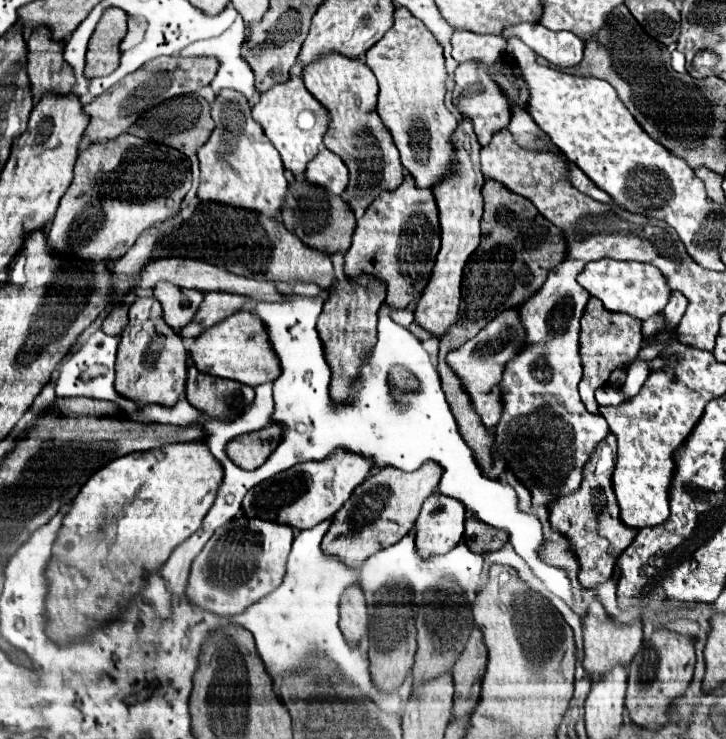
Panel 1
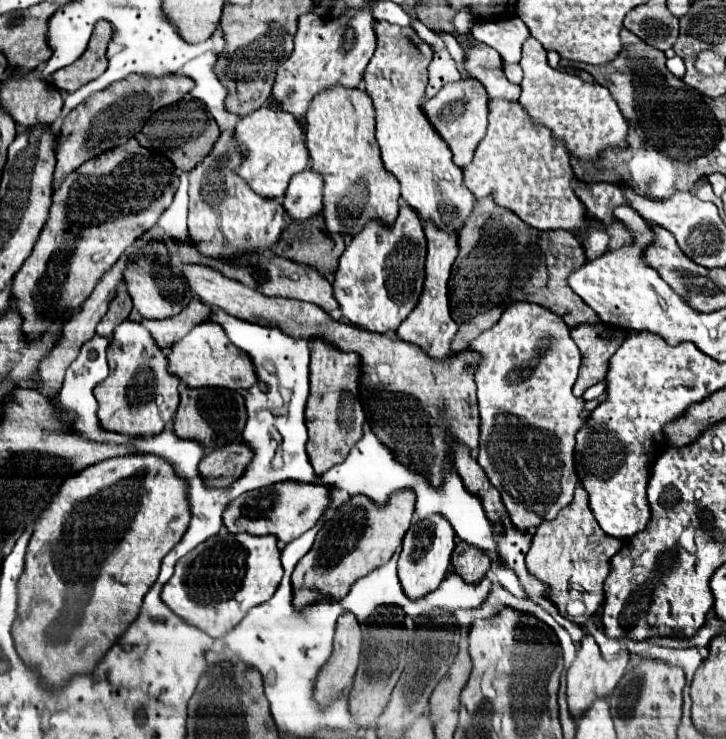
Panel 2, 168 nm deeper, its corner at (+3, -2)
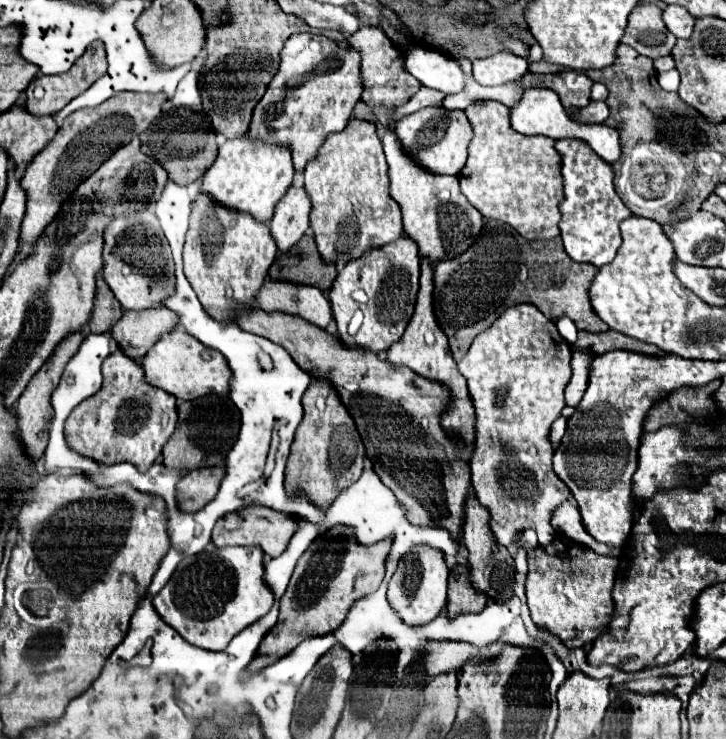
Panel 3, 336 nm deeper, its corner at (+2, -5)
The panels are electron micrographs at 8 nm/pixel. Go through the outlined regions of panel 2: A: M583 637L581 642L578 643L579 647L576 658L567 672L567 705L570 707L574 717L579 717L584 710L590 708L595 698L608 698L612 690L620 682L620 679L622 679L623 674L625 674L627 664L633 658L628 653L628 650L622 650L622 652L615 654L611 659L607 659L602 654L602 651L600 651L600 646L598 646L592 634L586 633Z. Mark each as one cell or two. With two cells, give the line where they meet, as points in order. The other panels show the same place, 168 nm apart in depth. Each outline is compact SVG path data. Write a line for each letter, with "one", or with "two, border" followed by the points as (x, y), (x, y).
A: one

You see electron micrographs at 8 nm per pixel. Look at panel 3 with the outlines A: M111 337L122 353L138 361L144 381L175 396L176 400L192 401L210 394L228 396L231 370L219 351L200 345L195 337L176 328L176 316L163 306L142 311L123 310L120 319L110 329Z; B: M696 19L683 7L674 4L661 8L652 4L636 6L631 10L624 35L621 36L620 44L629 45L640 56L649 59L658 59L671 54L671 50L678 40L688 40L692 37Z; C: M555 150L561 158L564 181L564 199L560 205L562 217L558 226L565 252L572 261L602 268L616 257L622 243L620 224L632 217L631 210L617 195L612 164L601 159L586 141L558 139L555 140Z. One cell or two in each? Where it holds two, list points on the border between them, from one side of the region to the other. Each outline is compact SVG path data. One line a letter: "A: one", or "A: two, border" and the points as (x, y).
A: two, border (176, 328), (165, 332), (144, 353), (139, 362)
B: two, border (662, 11), (662, 21), (677, 40)
C: one

